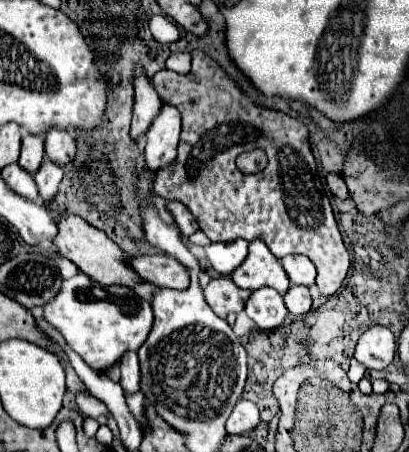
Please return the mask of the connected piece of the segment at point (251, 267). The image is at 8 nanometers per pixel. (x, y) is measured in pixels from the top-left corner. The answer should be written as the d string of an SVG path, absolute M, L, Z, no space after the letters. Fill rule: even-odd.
M258 239L250 243L250 253L244 259L244 263L232 273L232 281L240 289L248 289L248 291L256 291L268 285L268 287L274 287L280 295L284 295L290 287L290 281L280 261Z

